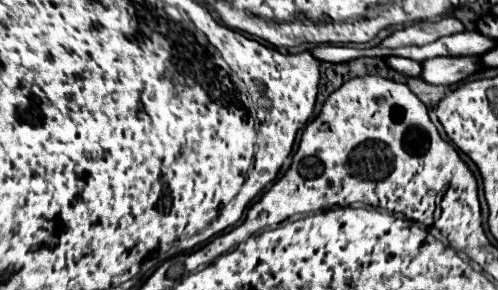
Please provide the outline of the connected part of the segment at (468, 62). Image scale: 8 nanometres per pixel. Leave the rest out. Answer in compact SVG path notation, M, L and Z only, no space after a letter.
M478 56L468 58L432 58L422 62L422 80L428 84L456 84L482 68Z

